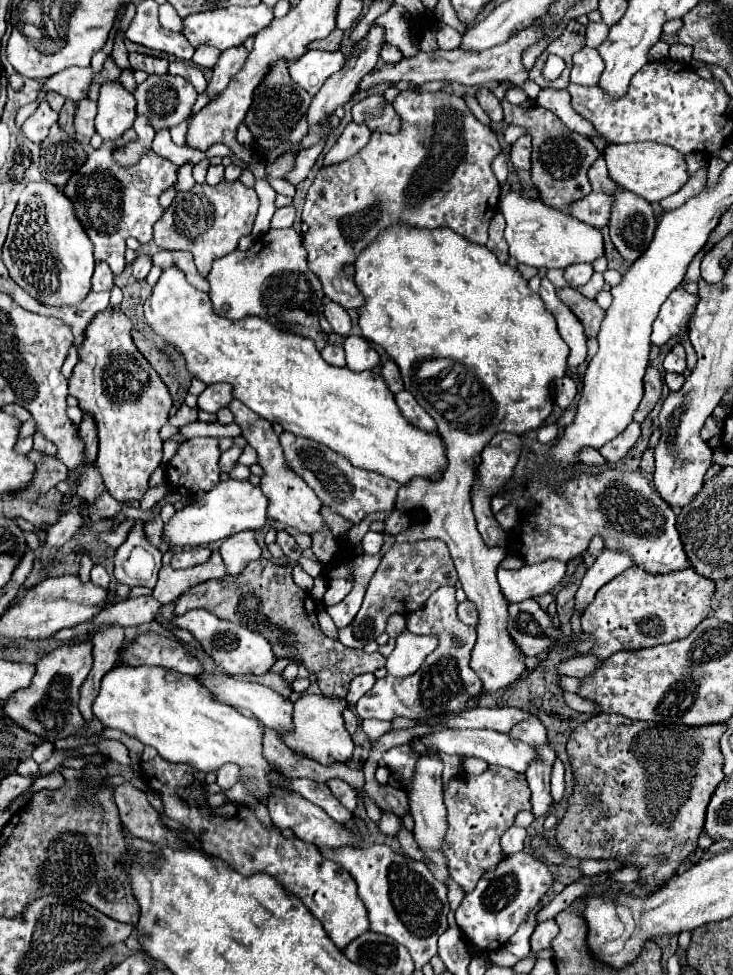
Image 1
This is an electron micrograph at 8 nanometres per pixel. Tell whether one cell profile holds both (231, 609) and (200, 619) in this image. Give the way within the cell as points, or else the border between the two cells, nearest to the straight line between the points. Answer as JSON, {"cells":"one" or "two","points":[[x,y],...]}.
{"cells":"two","points":[[174,616],[185,614],[193,609],[206,609],[221,619],[242,625],[244,628],[263,635],[269,641],[273,653],[278,659]]}

